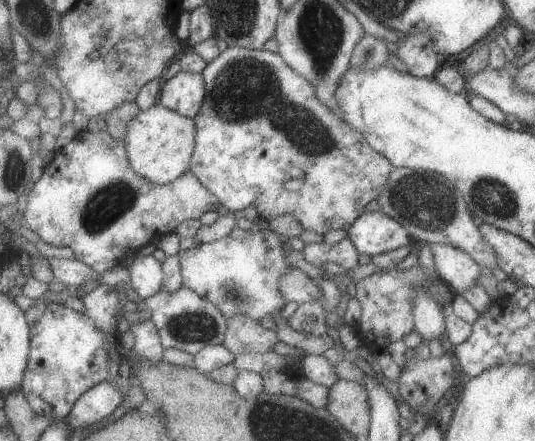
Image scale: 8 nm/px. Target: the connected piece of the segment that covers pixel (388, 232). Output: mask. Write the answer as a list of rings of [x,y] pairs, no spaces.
[[[380,210],[362,213],[346,232],[356,251],[370,258],[411,245],[408,229]]]

